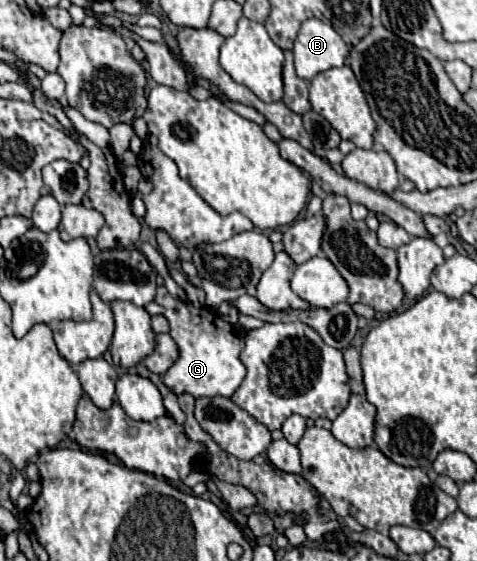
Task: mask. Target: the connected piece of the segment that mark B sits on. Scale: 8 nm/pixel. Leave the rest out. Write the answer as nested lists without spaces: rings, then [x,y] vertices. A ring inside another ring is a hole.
[[[311,18],[301,26],[293,46],[297,76],[303,80],[313,80],[313,76],[323,70],[341,68],[347,54],[349,48],[333,26]]]

